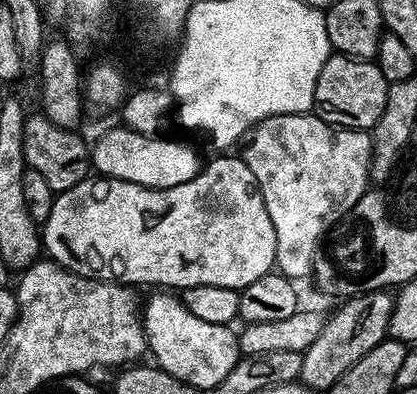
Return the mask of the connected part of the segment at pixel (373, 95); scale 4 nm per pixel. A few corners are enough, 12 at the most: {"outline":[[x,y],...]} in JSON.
{"outline":[[333,53],[314,111],[336,127],[371,129],[388,82],[375,62]]}

